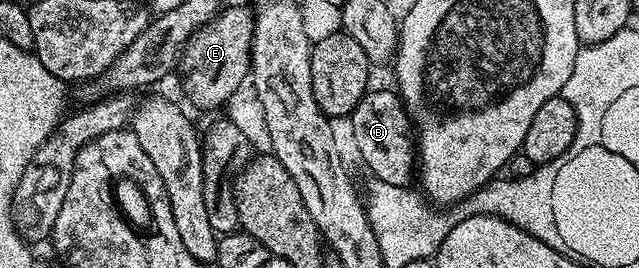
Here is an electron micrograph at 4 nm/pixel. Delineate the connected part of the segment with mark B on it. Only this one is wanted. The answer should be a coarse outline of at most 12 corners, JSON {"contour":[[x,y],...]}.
{"contour":[[367,90],[348,116],[373,178],[410,187],[416,139],[397,90]]}

